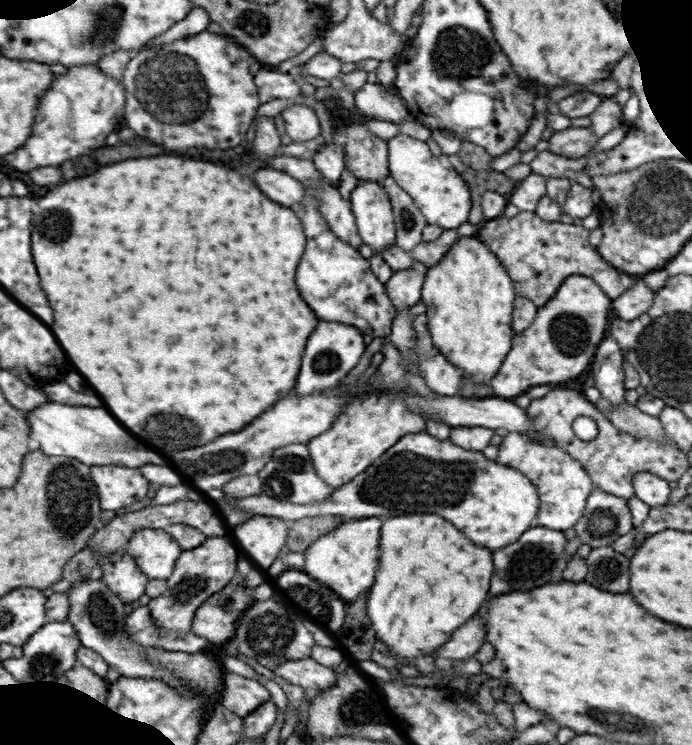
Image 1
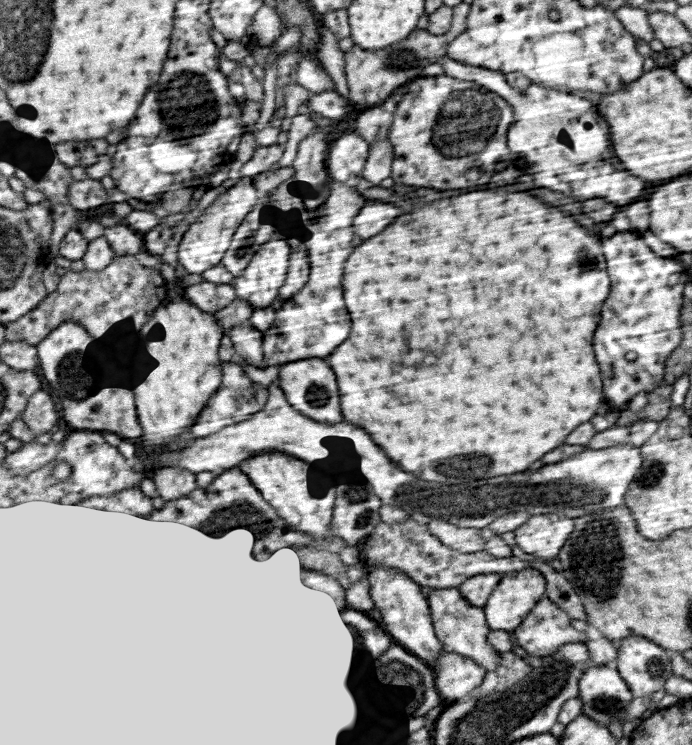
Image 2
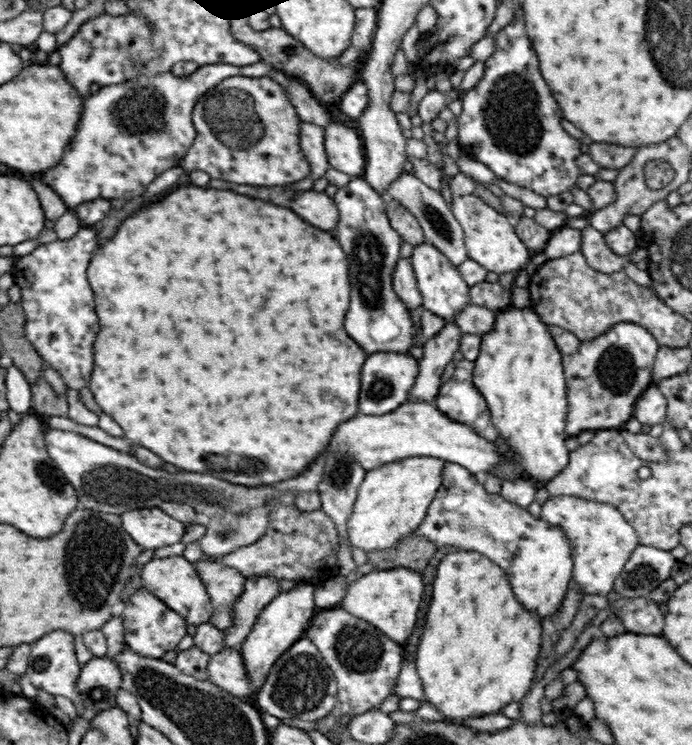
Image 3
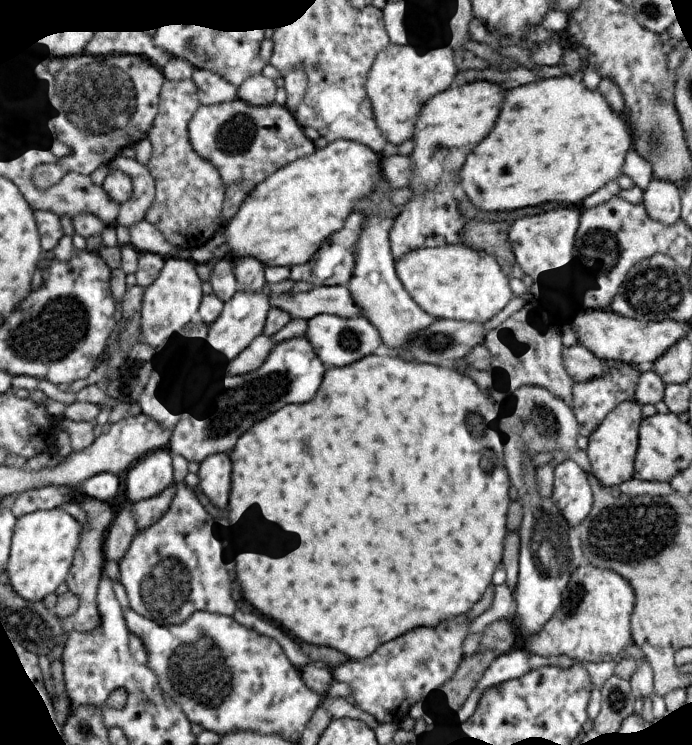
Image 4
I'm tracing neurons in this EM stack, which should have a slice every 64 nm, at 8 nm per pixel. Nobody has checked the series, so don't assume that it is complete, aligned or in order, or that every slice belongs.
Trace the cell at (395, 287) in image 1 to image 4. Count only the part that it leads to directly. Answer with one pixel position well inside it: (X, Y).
(340, 301)

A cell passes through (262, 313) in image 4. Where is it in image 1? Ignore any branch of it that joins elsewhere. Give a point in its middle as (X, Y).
(373, 213)

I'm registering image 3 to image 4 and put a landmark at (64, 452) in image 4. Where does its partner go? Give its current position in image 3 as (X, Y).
(397, 80)

